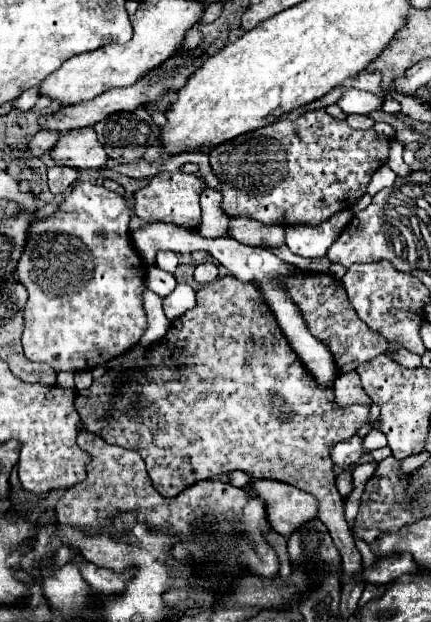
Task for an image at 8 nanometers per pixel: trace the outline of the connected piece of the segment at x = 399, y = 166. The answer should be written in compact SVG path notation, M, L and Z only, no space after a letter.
M391 140L391 152L389 152L389 162L387 162L387 166L397 174L397 176L401 176L401 178L405 178L405 176L409 176L413 170L411 170L411 166L407 166L405 162L403 162L403 146L399 144L399 142L395 142L395 140Z

